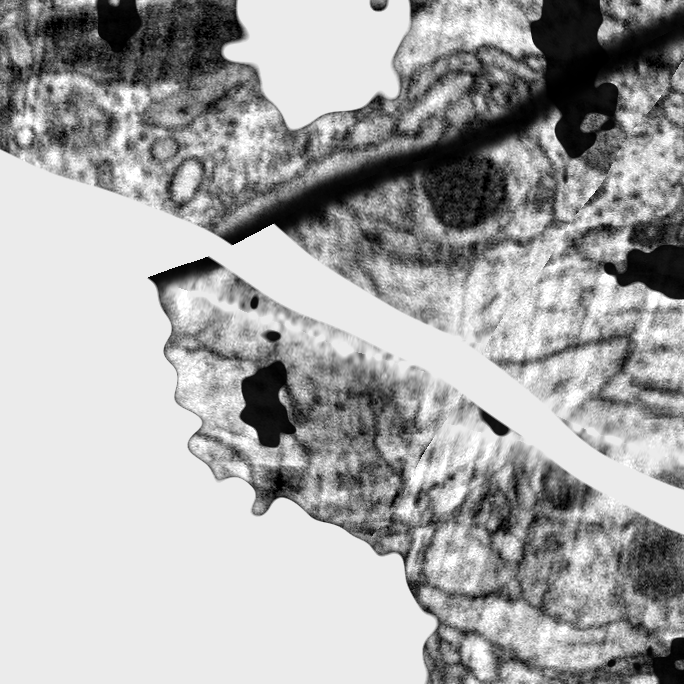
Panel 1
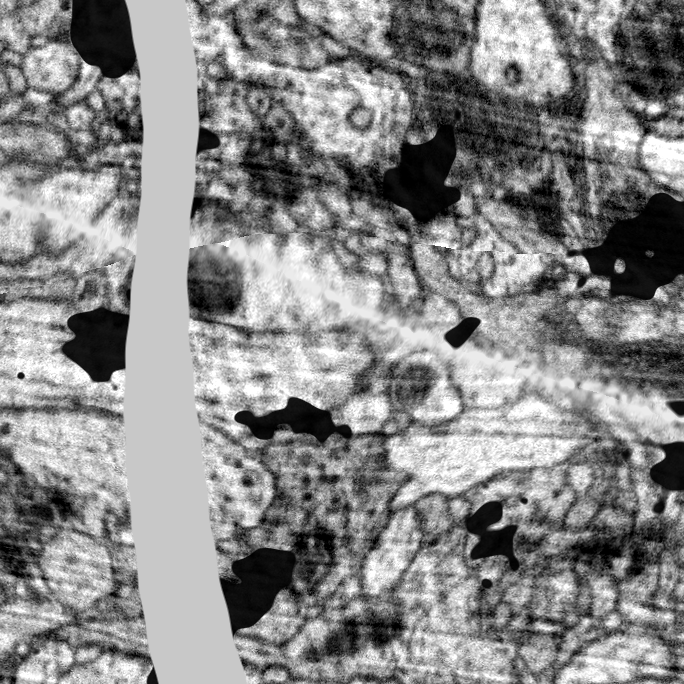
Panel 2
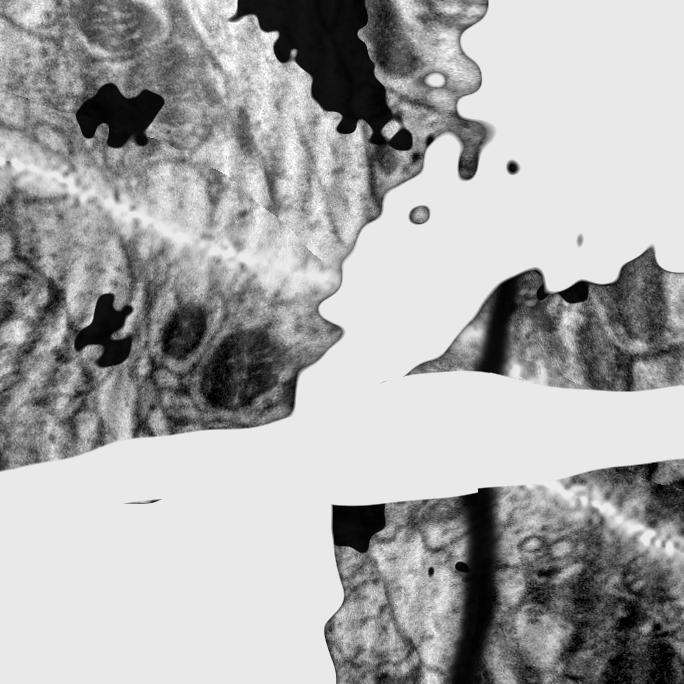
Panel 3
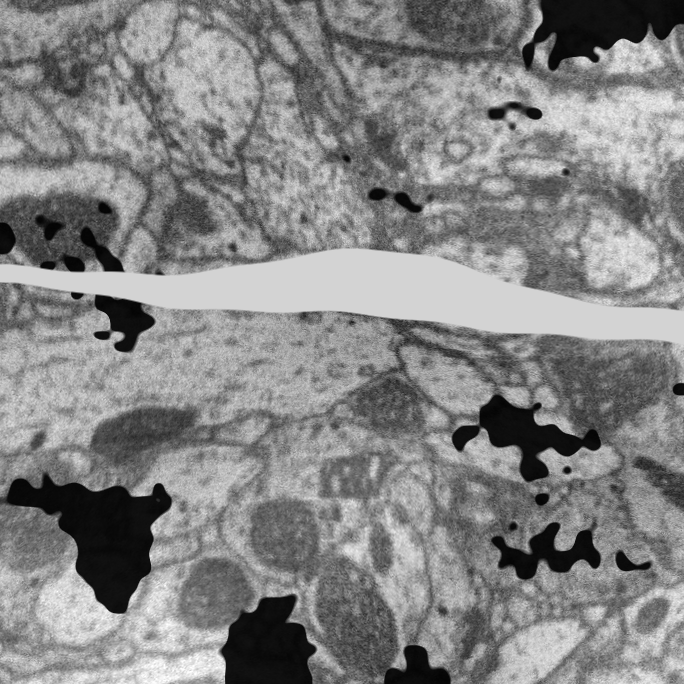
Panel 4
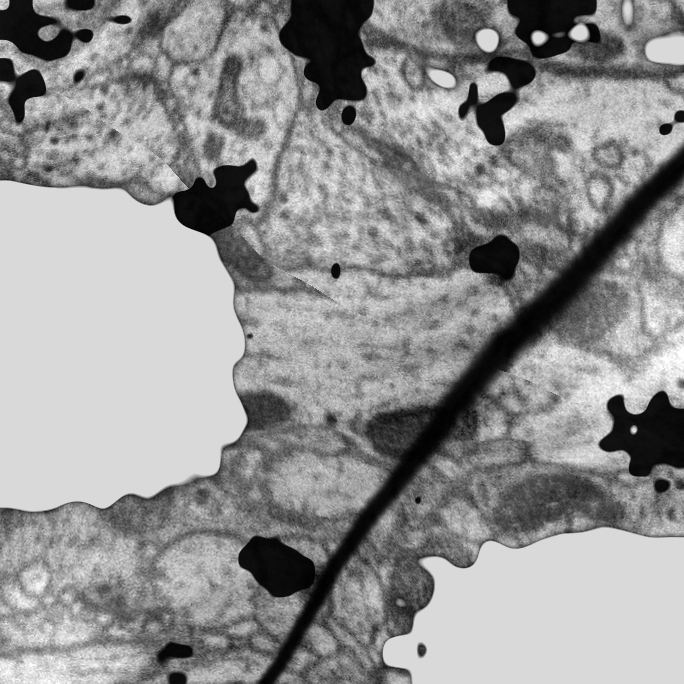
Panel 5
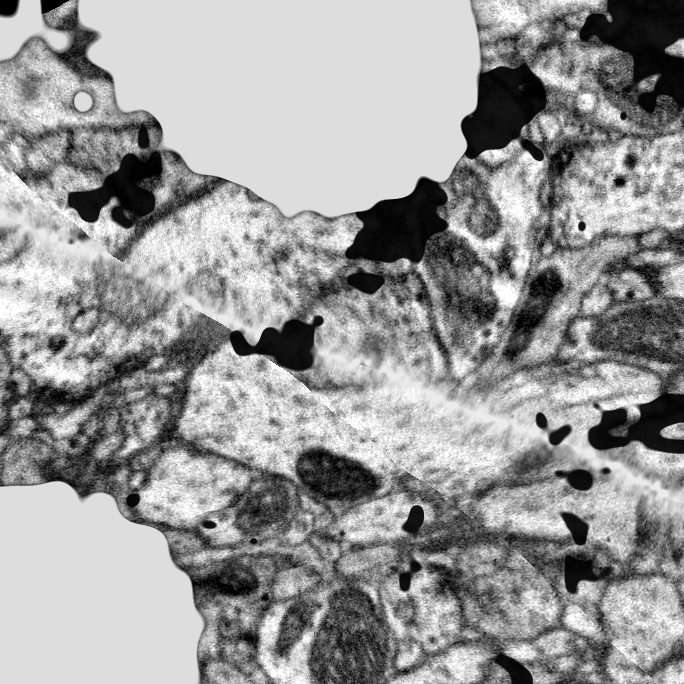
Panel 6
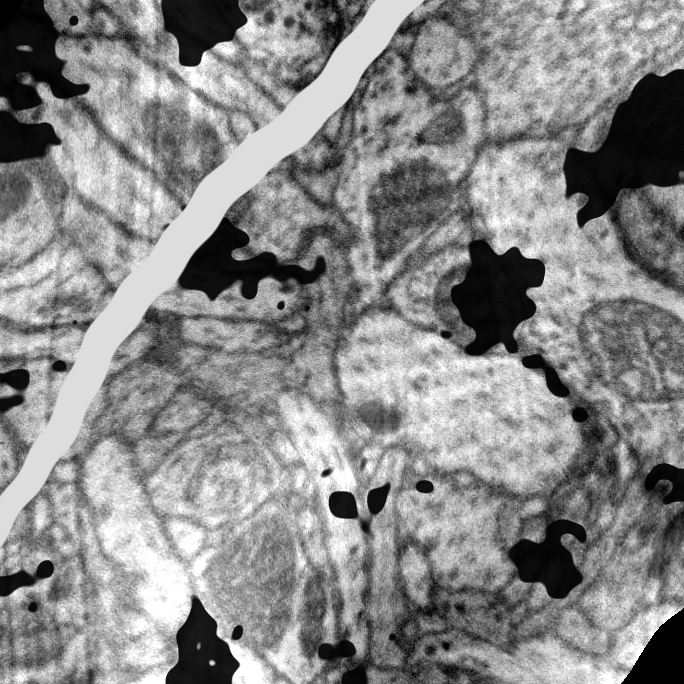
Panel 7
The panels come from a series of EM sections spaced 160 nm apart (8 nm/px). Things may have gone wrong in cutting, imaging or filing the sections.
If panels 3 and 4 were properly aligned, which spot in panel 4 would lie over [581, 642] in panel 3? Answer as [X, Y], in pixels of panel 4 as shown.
[644, 235]

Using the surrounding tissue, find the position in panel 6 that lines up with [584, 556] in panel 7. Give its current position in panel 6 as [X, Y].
[76, 459]

